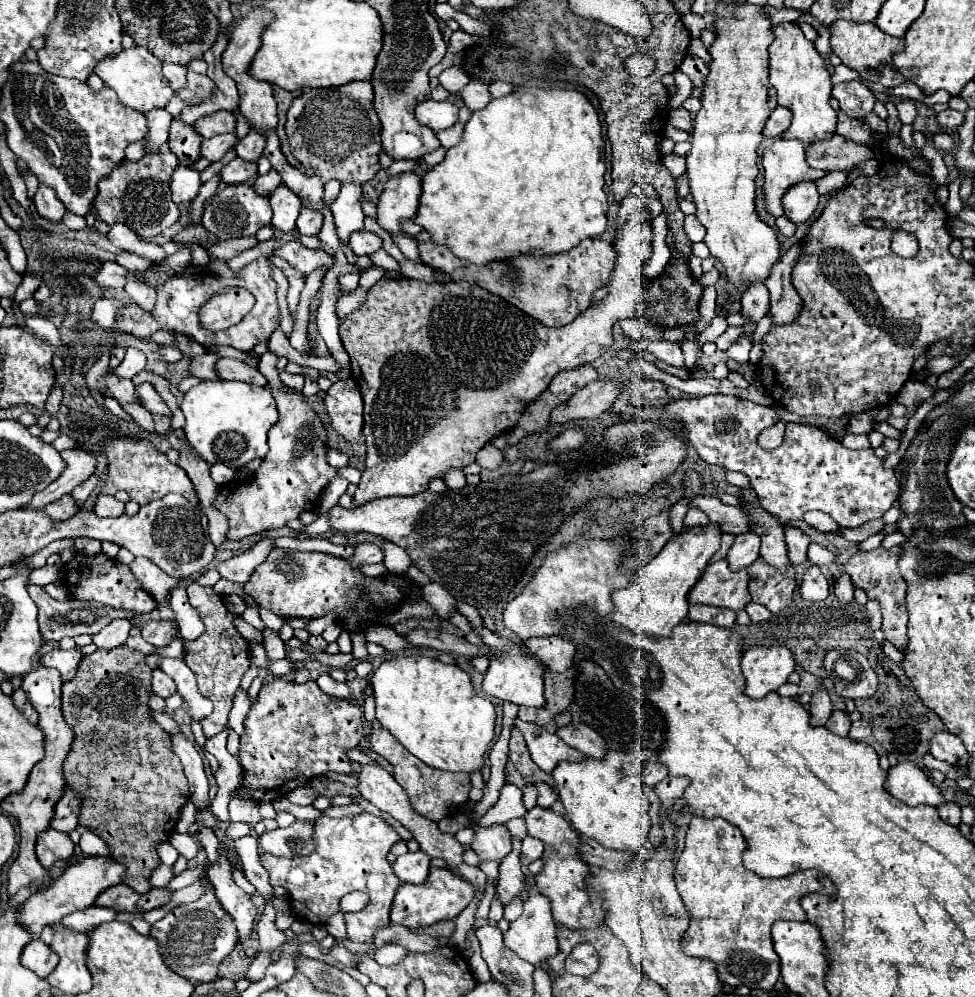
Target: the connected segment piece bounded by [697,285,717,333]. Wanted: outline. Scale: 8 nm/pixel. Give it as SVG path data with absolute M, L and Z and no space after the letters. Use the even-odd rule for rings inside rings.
M715 285L705 287L703 297L701 297L701 309L699 309L699 313L701 313L701 323L697 325L697 333L703 333L703 331L707 329L707 325L709 325L709 321L713 319L713 311L715 311L715 305L717 305L715 299L717 299Z

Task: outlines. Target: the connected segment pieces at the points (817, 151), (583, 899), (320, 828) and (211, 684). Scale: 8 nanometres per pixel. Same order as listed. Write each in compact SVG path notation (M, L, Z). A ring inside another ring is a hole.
M841 135L831 137L827 143L819 141L807 151L807 163L813 169L823 169L823 171L849 173L857 163L873 157L875 157L875 151L871 147L845 141Z
M539 805L527 811L525 823L529 835L541 839L547 845L547 865L543 865L541 873L535 877L535 885L551 901L551 913L555 917L555 923L565 925L569 929L595 927L605 911L601 901L593 899L587 889L587 877L591 877L593 871L579 855L579 845L581 845L579 833L571 829L569 821L563 815L555 813L553 809L541 809Z
M369 813L343 819L321 817L315 821L315 853L297 859L283 859L271 853L263 853L259 863L267 869L269 883L273 887L279 885L289 891L291 911L295 917L313 925L325 925L331 915L339 913L339 899L343 895L351 891L367 893L371 903L361 913L345 913L343 917L351 941L373 943L377 931L391 925L389 911L397 887L401 885L387 861L391 845L399 839L401 837L383 819Z
M191 581L191 585L187 587L187 597L189 597L191 607L201 615L201 619L205 623L205 633L203 633L203 637L199 637L195 641L183 641L185 663L197 677L199 693L209 697L215 705L215 711L207 719L201 721L205 735L213 737L213 735L221 733L223 727L227 727L227 715L231 711L235 691L239 689L243 673L249 669L249 643L237 633L237 629L233 625L235 615L231 615L227 611L223 597L217 595L213 591L213 587L203 587L197 581Z

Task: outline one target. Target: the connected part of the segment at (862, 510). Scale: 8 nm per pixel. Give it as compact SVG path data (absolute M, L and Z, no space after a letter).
M705 395L697 399L675 399L663 409L683 421L687 439L703 461L747 475L763 509L781 523L801 521L807 511L819 509L829 513L841 527L859 527L883 517L901 493L893 469L883 469L873 449L851 451L839 439L813 425L789 423L781 447L773 451L761 449L757 435L779 421L773 407L727 395Z

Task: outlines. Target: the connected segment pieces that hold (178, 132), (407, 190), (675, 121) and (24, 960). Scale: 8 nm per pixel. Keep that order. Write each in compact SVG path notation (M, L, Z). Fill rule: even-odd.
M173 119L171 127L169 127L167 145L177 155L177 159L185 165L191 165L201 157L201 151L199 151L201 137L193 129L193 125L185 125L179 119Z
M407 171L393 175L385 183L385 189L379 197L377 223L391 233L403 235L399 221L415 217L419 197L421 197L421 177L417 173Z
M679 109L669 112L667 122L687 132L690 132L693 128L690 114L687 111Z
M33 939L23 949L23 955L21 955L21 965L37 973L41 979L45 979L57 967L57 963L59 963L57 953L39 939Z

